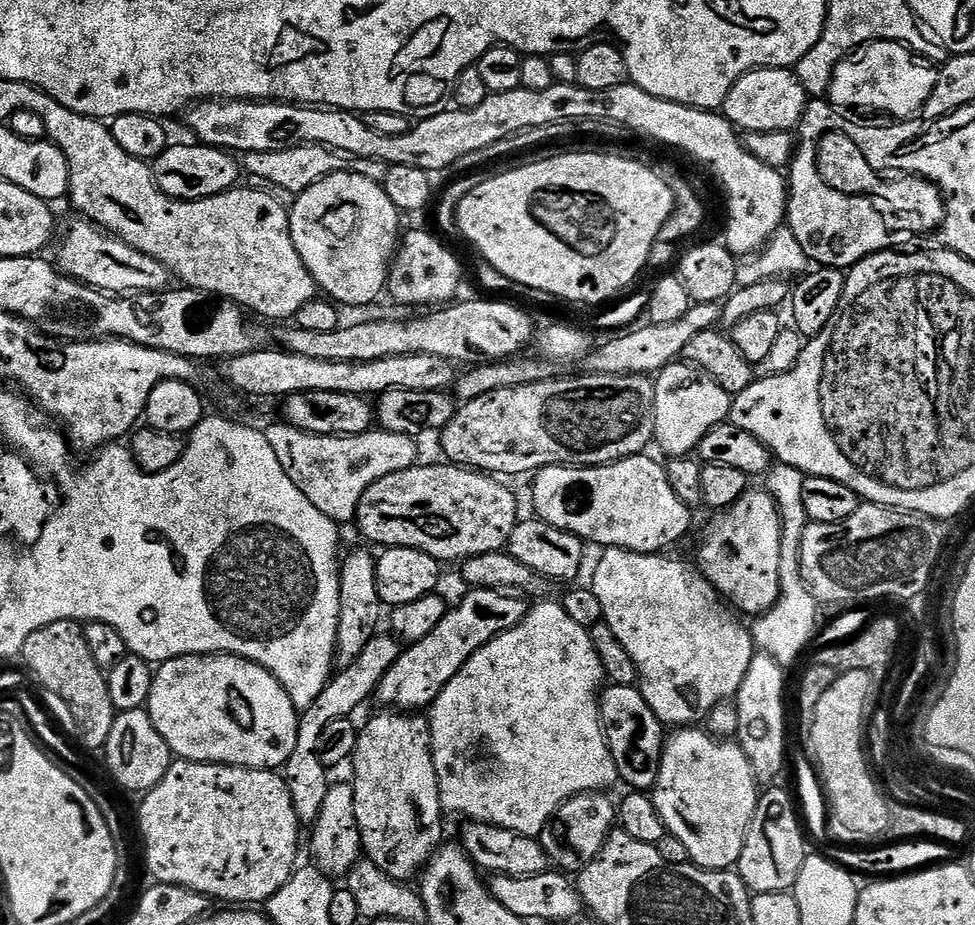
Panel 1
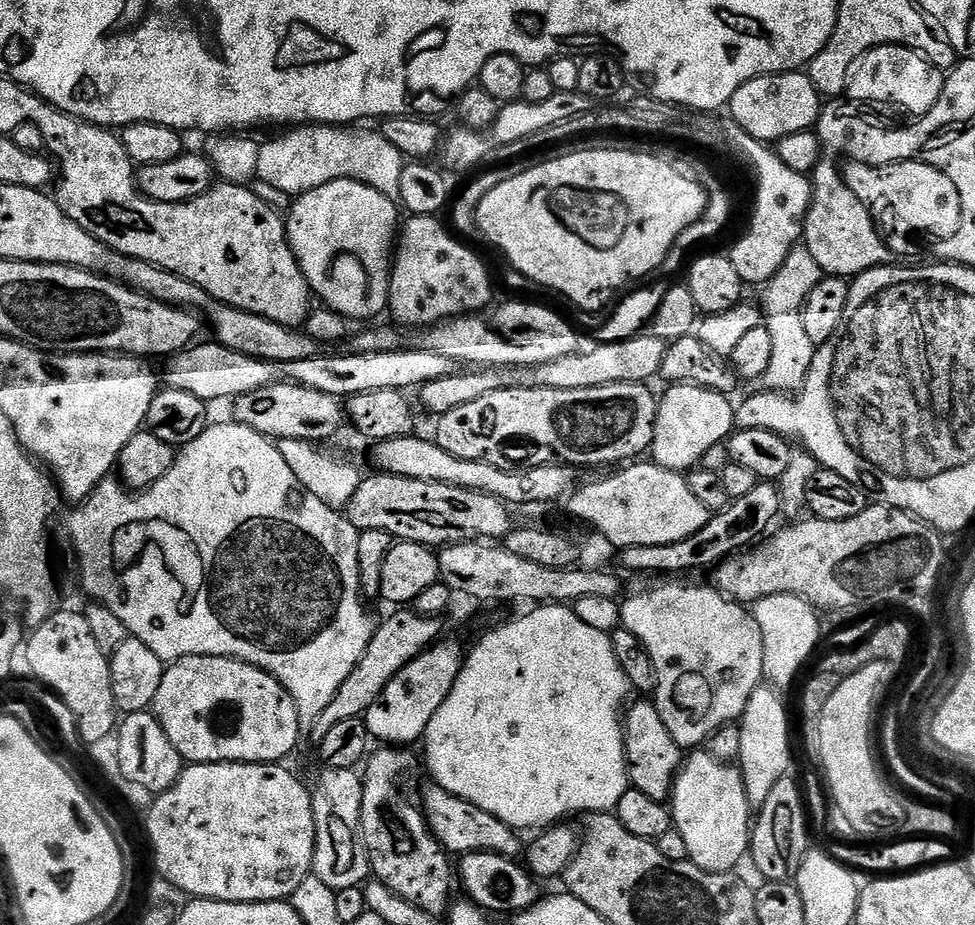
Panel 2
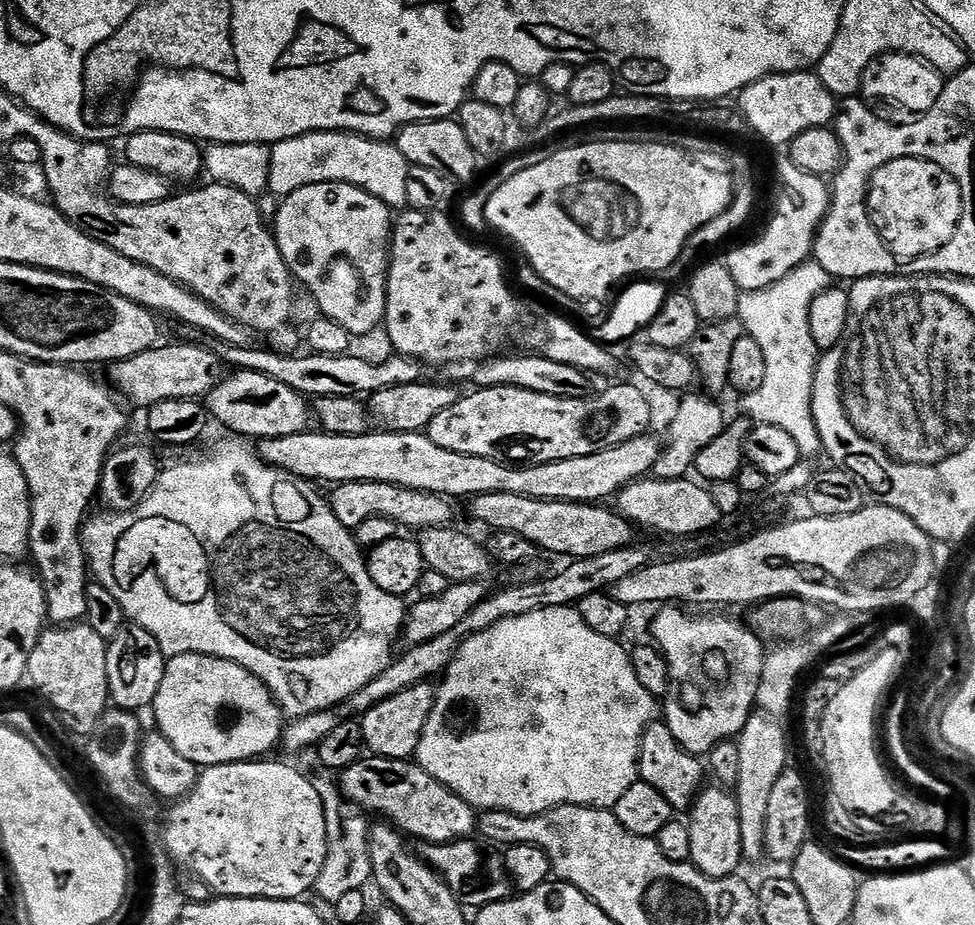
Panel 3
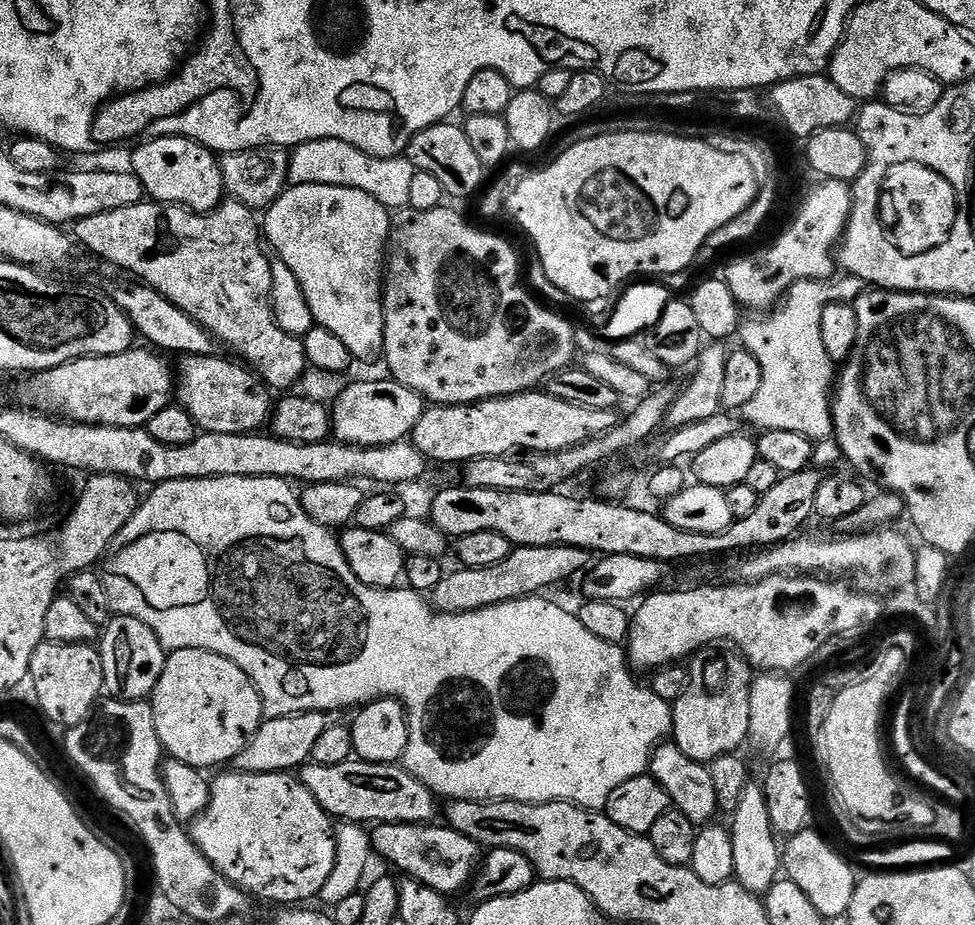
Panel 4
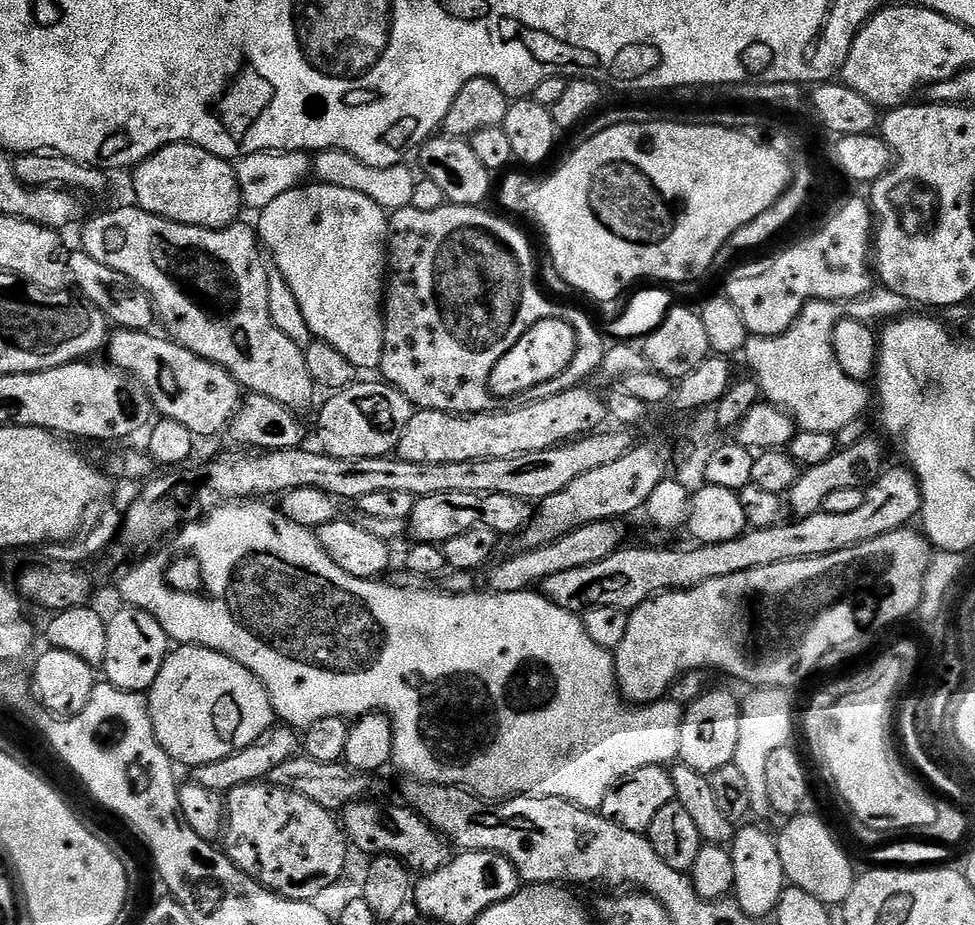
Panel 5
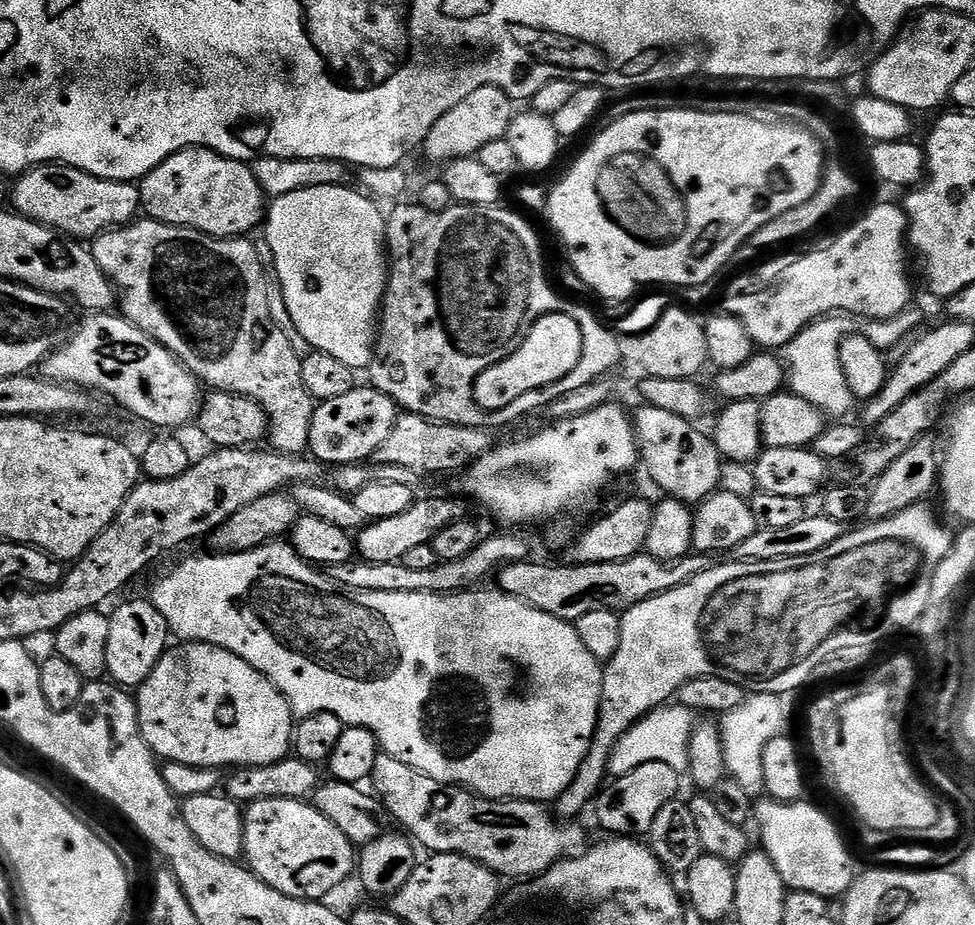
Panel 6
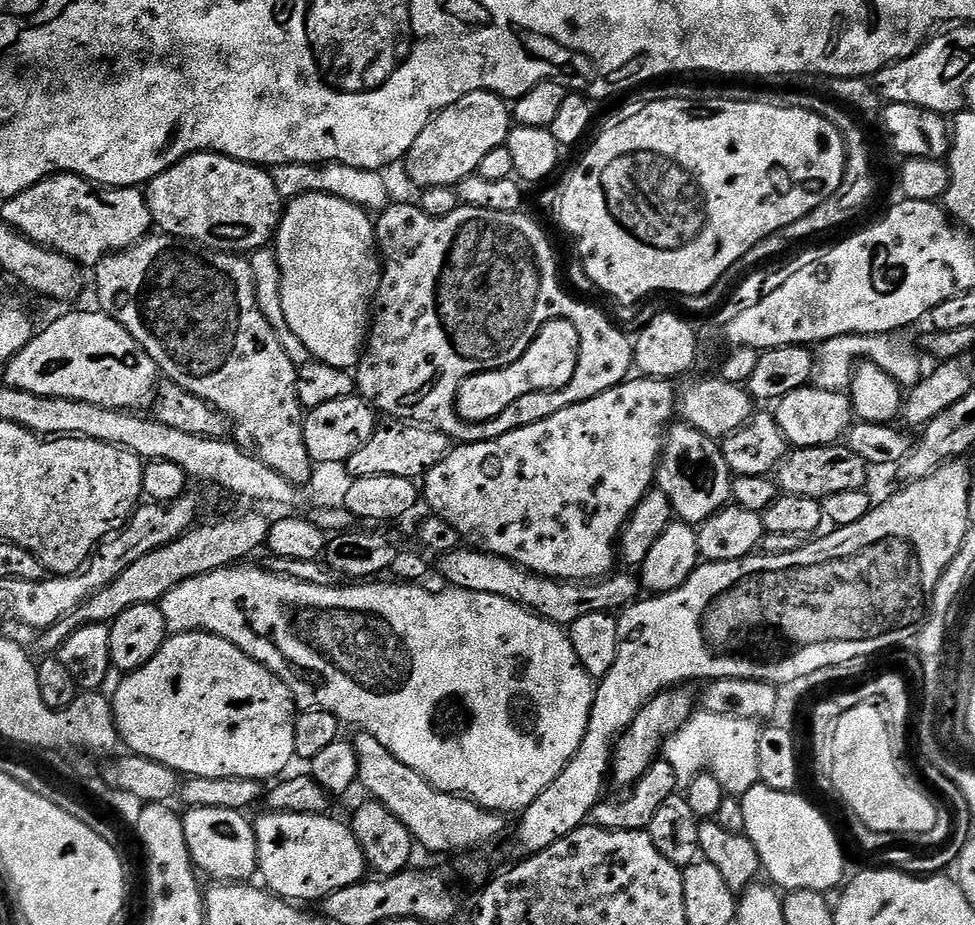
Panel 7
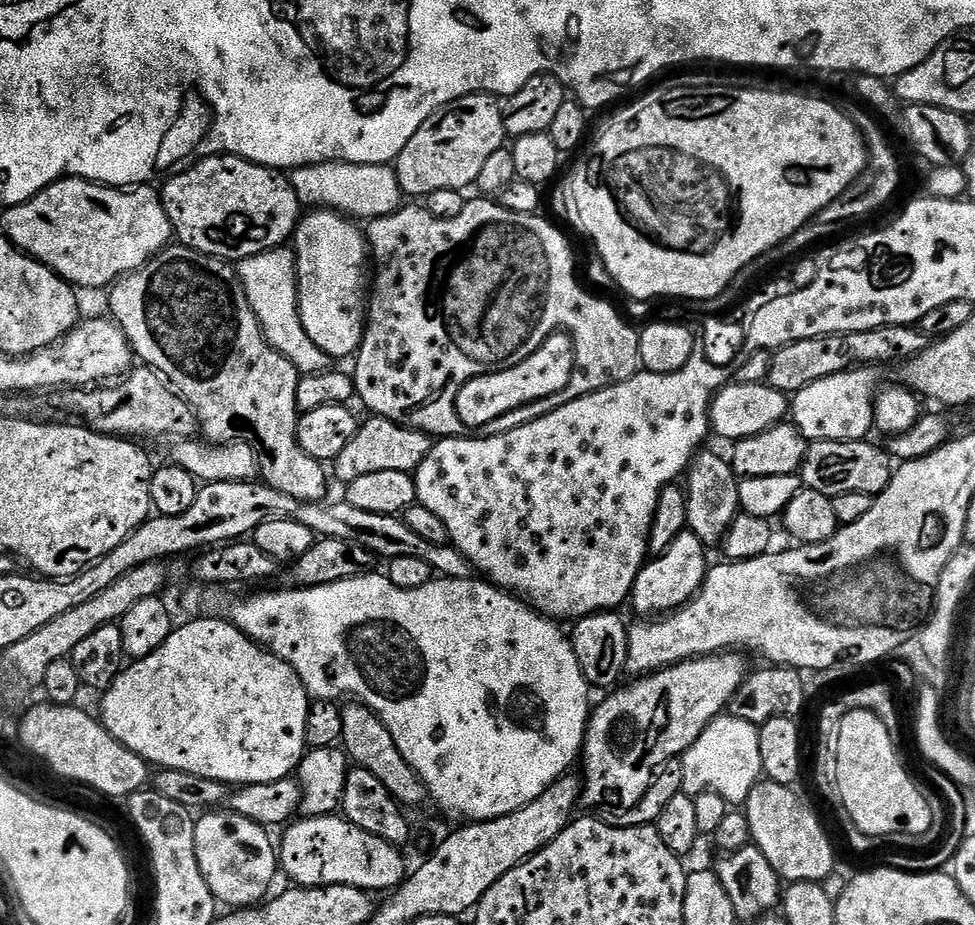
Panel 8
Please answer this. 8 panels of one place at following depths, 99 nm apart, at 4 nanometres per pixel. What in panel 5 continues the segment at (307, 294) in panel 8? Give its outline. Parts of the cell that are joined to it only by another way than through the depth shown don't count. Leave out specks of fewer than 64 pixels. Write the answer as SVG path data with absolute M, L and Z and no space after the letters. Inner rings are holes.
M308 182L281 196L273 196L265 204L268 205L265 206L264 213L260 216L258 239L266 249L270 260L270 255L272 255L273 261L271 260L271 263L274 268L274 263L276 263L276 268L280 271L280 276L284 279L285 286L292 291L292 296L296 299L297 306L300 307L300 316L304 319L305 326L313 332L311 335L317 340L334 346L334 350L338 350L341 354L346 354L346 358L350 358L350 362L354 362L354 366L358 370L364 370L364 368L379 369L382 346L384 345L384 314L382 309L386 291L386 249L388 247L389 213L377 206L370 198L366 198L366 194L354 194L354 190L342 190L342 186L330 186L319 182Z

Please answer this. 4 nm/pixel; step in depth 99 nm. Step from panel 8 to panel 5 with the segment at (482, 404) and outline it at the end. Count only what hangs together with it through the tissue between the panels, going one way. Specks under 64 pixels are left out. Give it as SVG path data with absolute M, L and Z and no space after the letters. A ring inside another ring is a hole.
M544 319L532 327L501 358L490 374L491 393L497 399L508 399L552 381L573 361L577 350L577 335L573 328L562 319Z

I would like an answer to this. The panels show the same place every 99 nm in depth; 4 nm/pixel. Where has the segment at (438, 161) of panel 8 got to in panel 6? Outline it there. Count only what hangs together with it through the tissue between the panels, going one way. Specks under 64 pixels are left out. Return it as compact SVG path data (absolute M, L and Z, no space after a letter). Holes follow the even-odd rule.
M492 84L482 86L474 90L474 94L466 94L466 98L458 102L458 106L454 106L446 114L442 114L438 122L434 122L430 134L423 142L422 152L430 159L442 160L441 162L475 157L482 146L507 137L513 115L514 101L511 96Z

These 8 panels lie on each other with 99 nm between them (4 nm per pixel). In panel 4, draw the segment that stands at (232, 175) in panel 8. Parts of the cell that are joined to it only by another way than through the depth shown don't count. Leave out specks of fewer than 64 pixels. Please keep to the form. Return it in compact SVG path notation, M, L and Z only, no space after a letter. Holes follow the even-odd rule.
M157 136L143 141L144 145L132 156L130 171L142 182L145 193L158 204L178 204L192 212L215 212L226 199L224 179L217 153L204 148L197 140L187 140L184 136Z

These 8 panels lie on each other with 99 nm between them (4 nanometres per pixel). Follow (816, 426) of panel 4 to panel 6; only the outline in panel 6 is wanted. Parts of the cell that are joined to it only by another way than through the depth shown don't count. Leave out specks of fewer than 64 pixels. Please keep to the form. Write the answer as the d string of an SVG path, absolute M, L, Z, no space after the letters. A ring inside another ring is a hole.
M915 306L902 309L897 316L892 316L888 320L867 320L864 316L855 316L849 312L822 316L819 320L814 320L805 326L782 350L787 387L798 398L806 398L806 402L810 402L816 409L823 412L825 417L847 417L844 415L851 410L852 404L854 405L854 397L850 386L846 386L846 374L842 374L840 361L842 342L848 336L857 335L862 330L862 335L874 347L889 350L888 348L894 347L895 344L903 345L917 331L915 328L923 320L923 310Z

